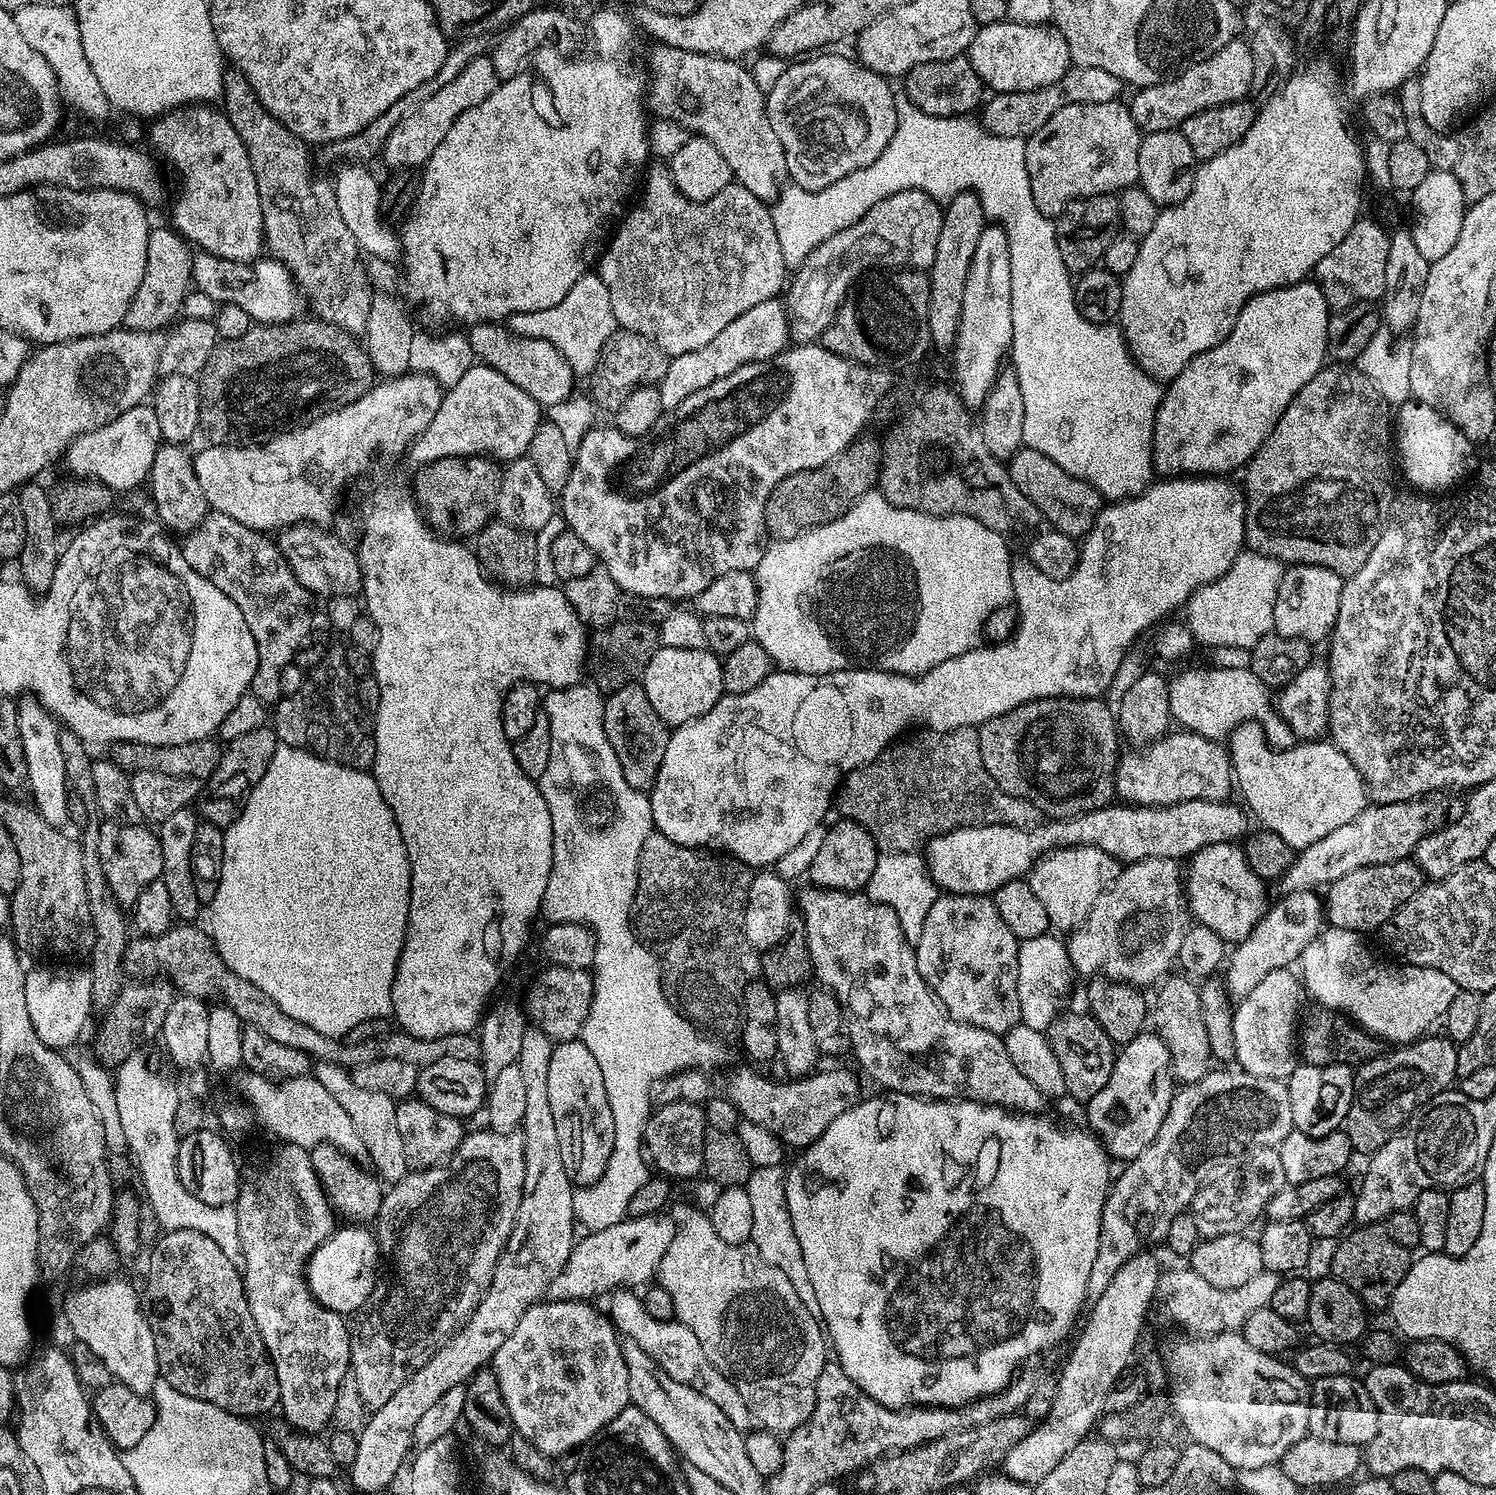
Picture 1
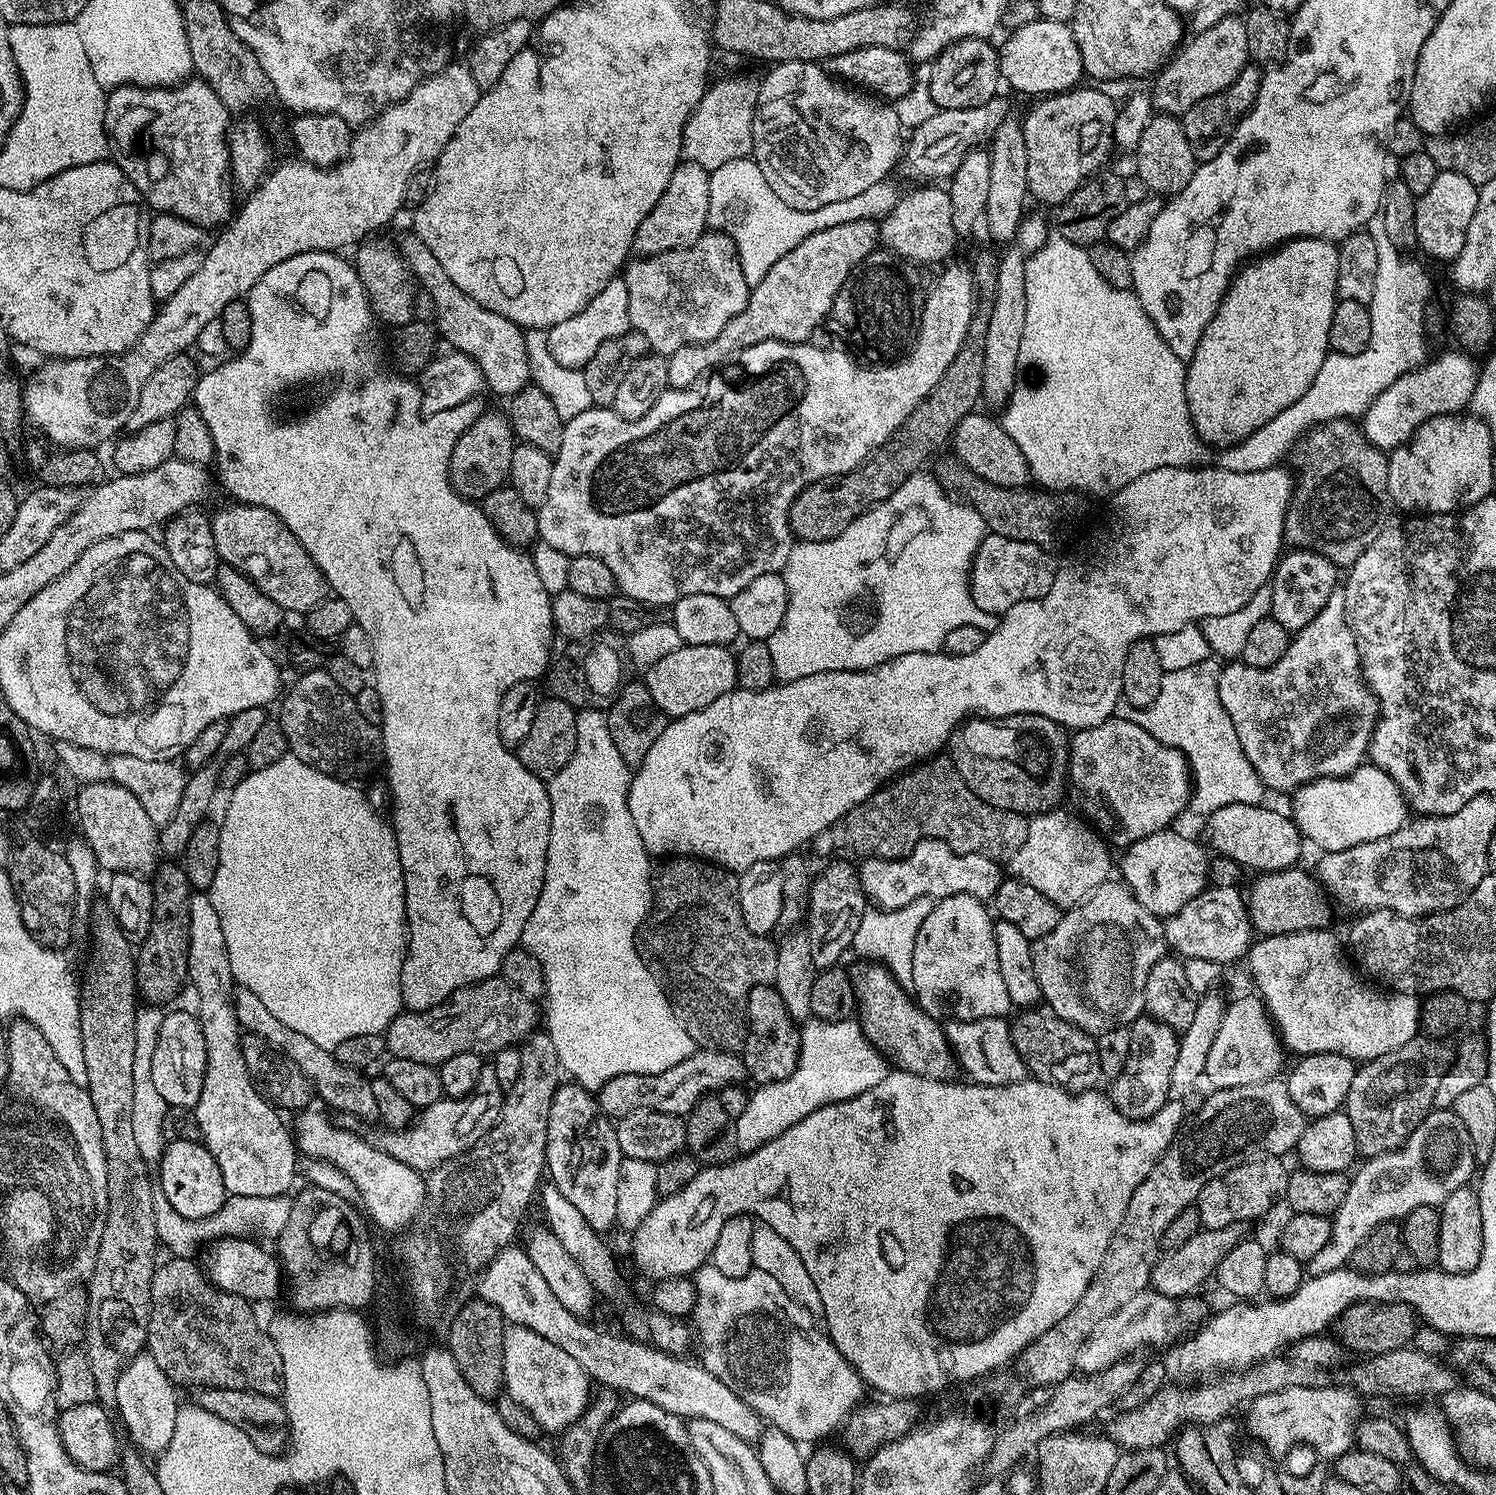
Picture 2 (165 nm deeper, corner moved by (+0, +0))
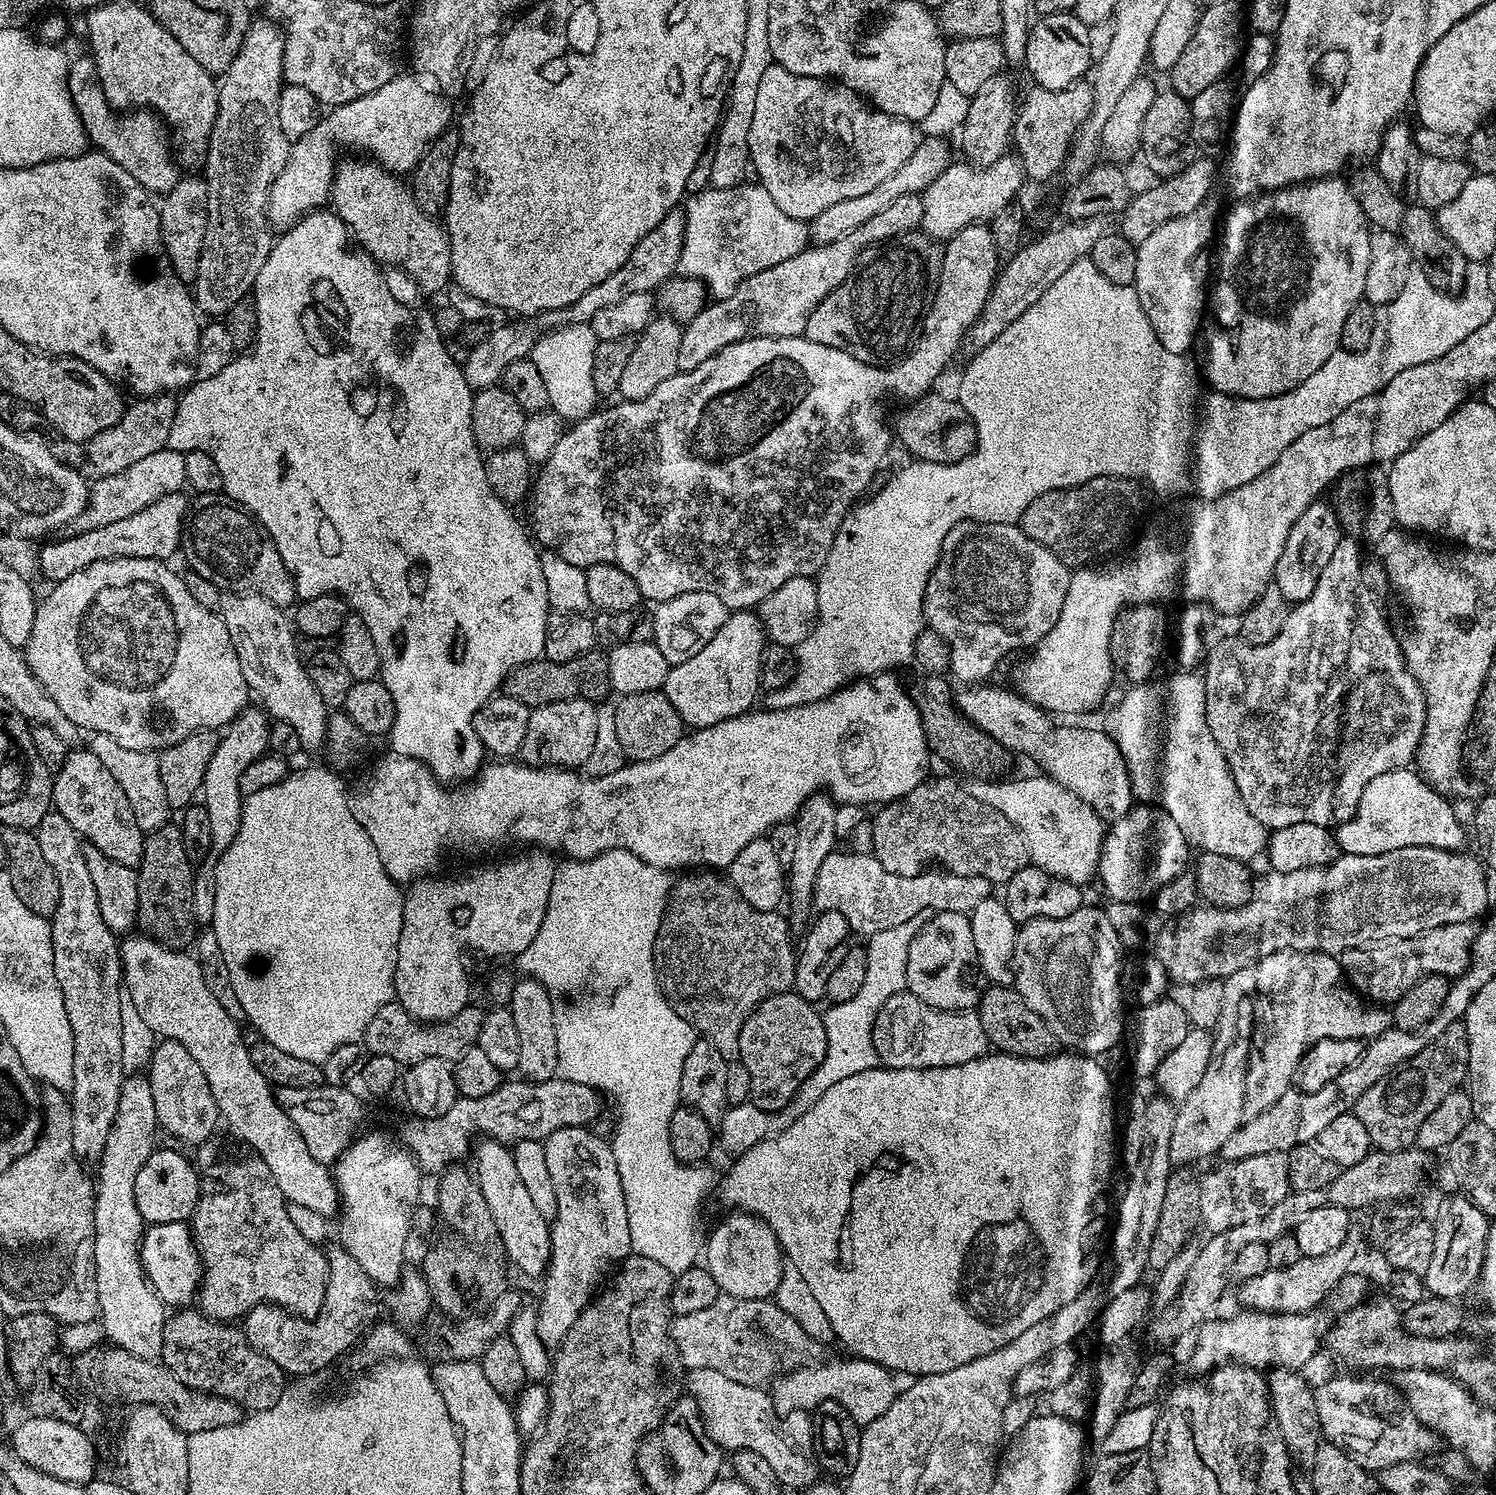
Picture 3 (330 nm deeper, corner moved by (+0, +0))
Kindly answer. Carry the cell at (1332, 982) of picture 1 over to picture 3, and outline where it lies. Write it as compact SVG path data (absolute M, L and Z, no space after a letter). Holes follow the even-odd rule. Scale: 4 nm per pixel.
M1279 952L1278 954L1270 954L1250 966L1238 970L1234 974L1230 974L1227 980L1223 981L1222 1014L1220 1015L1220 1021L1217 1022L1214 1029L1212 1057L1208 1065L1199 1073L1200 1081L1193 1086L1192 1093L1184 1101L1179 1101L1176 1110L1174 1138L1170 1138L1170 1158L1173 1165L1192 1166L1195 1160L1204 1160L1207 1156L1215 1157L1219 1153L1220 1147L1226 1142L1226 1138L1230 1138L1230 1134L1234 1134L1234 1130L1246 1126L1246 1122L1250 1122L1250 1118L1258 1118L1258 1114L1262 1114L1262 1110L1274 1106L1274 1102L1278 1102L1278 1098L1282 1098L1282 1094L1286 1094L1293 1087L1292 1076L1296 1072L1298 1062L1302 1058L1304 1051L1310 1046L1314 1046L1314 1042L1322 1042L1326 1038L1342 1038L1343 1040L1367 1042L1373 1040L1374 1037L1382 1034L1388 1028L1393 1027L1392 1013L1387 1007L1375 1008L1372 1004L1363 1004L1344 985L1344 980L1346 981L1345 969L1342 967L1341 961L1331 952Z

